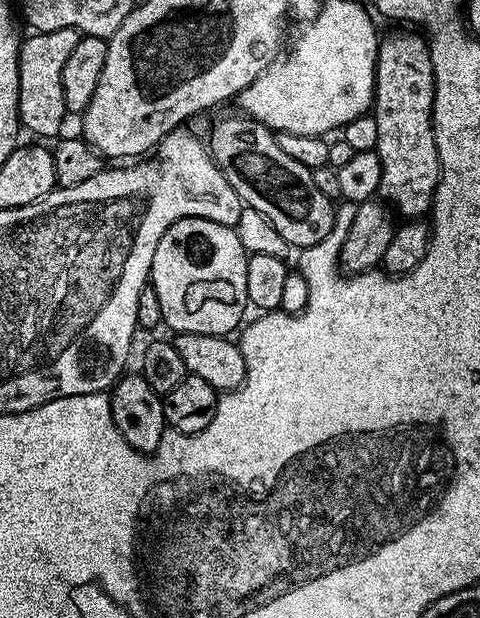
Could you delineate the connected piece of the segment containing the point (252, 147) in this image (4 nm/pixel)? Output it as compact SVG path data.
M240 117L221 118L214 124L213 131L210 132L209 138L207 137L207 145L209 153L213 155L213 161L221 169L231 188L235 188L238 199L244 205L255 208L255 212L263 212L263 216L267 216L267 220L275 224L279 236L283 236L283 240L287 240L290 247L304 248L319 244L319 240L323 240L323 236L327 236L327 232L331 232L333 227L334 199L323 196L323 192L319 192L312 170L299 164L299 160L291 160L291 156L287 156L287 152L279 148L277 134L274 131L253 118Z

